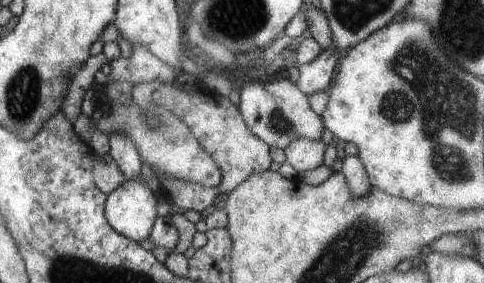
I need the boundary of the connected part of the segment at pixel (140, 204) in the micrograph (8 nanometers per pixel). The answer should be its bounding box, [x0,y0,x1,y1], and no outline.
[104,179,158,242]

